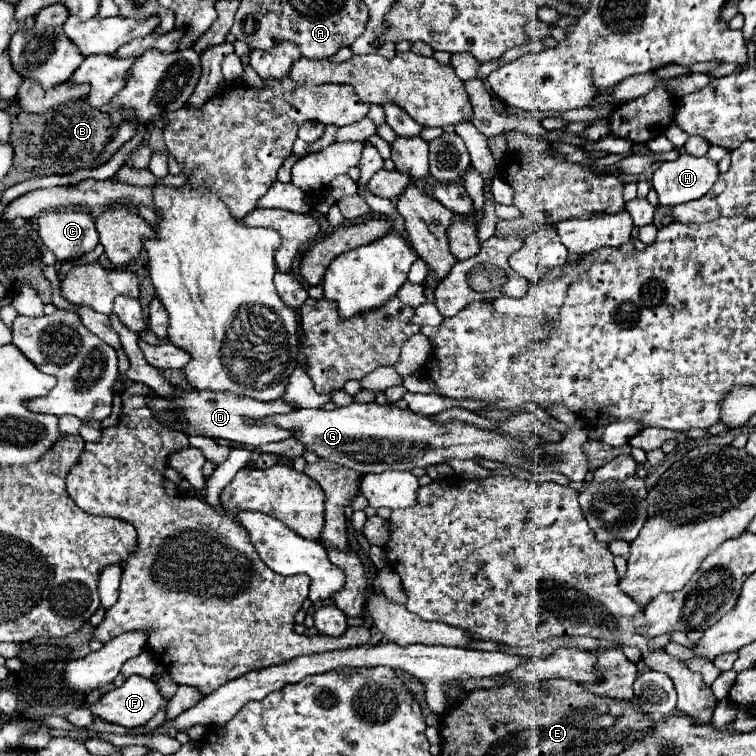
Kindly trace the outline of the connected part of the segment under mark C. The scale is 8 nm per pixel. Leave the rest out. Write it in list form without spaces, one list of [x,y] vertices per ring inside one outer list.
[[[84,210],[42,212],[38,218],[38,232],[58,262],[68,260],[78,252],[92,252],[98,244],[94,220]]]

